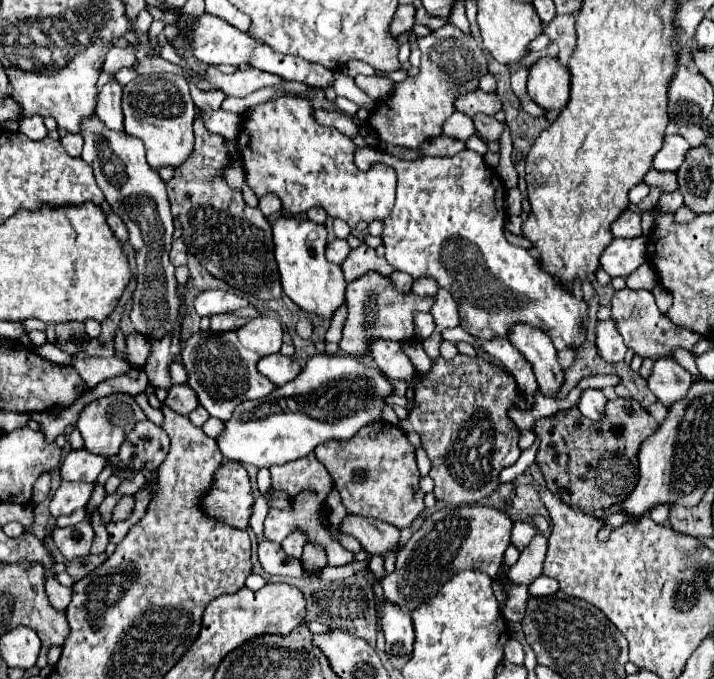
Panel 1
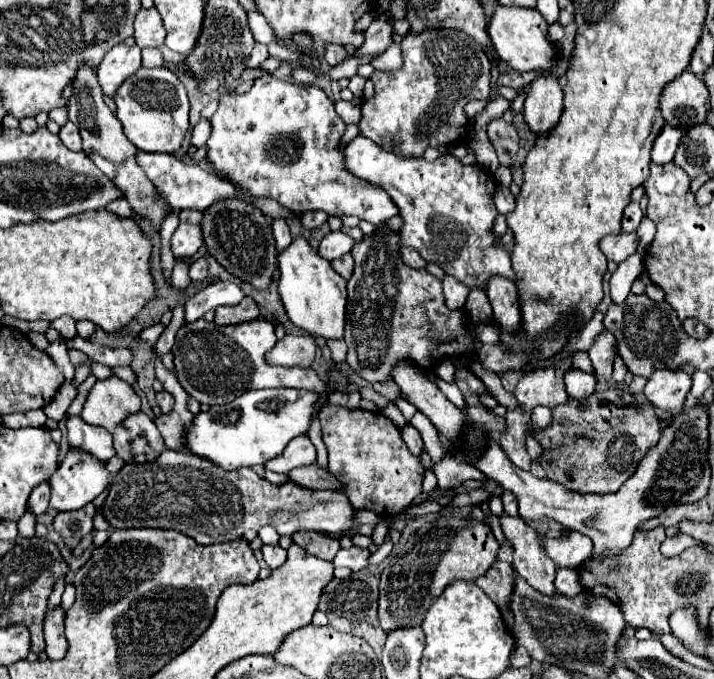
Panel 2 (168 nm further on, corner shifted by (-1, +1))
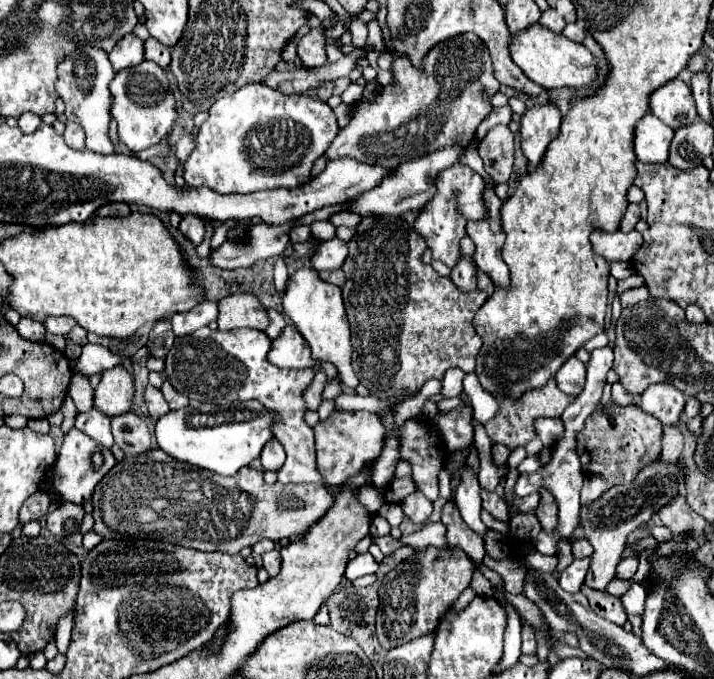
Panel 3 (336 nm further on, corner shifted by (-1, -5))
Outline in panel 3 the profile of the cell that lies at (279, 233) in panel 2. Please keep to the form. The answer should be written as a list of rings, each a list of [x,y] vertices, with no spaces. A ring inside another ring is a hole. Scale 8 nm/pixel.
[[[279,256],[277,262],[275,262],[275,288],[279,292],[279,296],[285,294],[285,288],[287,288],[287,266],[285,266],[285,260]]]

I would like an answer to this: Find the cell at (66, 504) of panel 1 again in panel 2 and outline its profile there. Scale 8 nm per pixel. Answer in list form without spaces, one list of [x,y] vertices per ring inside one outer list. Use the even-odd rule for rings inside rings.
[[[69,450],[67,458],[49,478],[49,484],[51,508],[57,512],[77,510],[93,502],[109,486],[109,472],[95,456]]]

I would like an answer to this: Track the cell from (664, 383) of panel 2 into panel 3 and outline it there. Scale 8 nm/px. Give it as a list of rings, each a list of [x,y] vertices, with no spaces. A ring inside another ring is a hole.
[[[665,382],[649,386],[645,394],[641,394],[641,410],[655,416],[661,424],[677,424],[685,406],[685,396]]]

